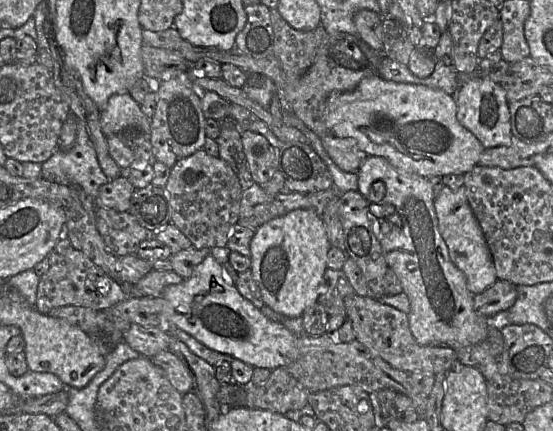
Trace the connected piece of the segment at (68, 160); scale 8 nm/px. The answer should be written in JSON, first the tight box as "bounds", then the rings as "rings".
{"bounds":[41,120,110,198],"rings":[[[76,120],[76,139],[68,151],[57,150],[48,160],[42,163],[41,177],[52,182],[81,187],[87,194],[96,198],[99,188],[110,179],[100,167],[96,150],[83,122]]]}

